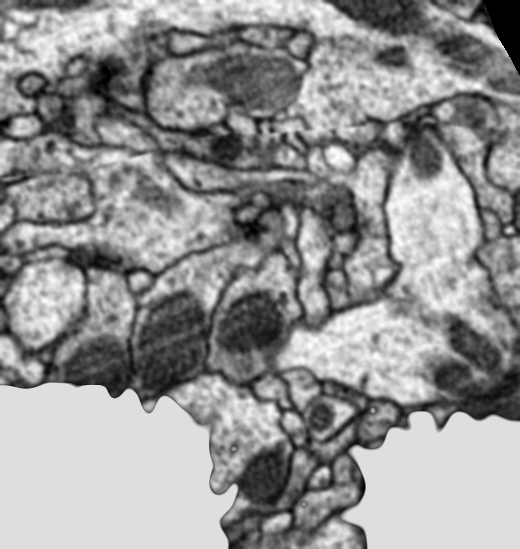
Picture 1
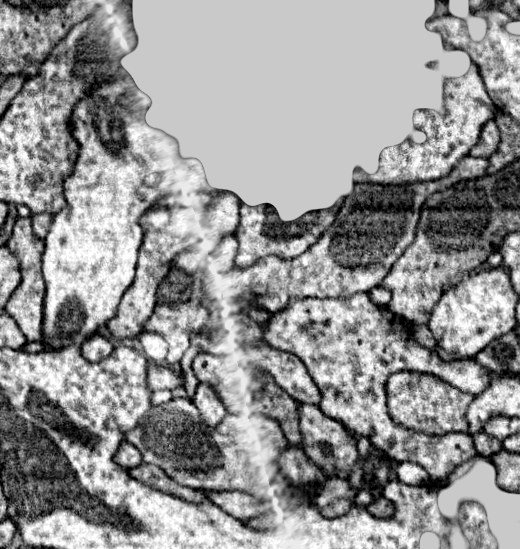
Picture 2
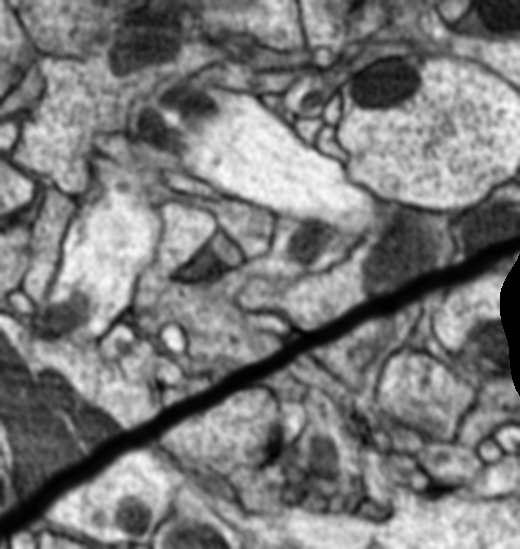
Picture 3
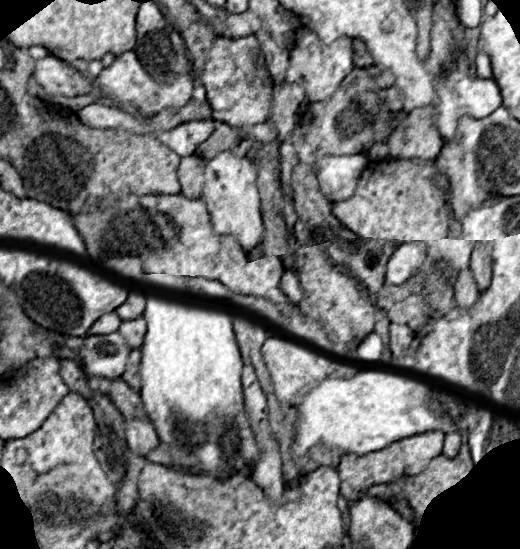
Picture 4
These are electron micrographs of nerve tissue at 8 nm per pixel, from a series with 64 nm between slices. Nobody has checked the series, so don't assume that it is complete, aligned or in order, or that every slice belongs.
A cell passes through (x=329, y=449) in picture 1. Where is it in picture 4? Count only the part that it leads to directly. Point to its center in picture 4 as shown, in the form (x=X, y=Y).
(x=130, y=403)

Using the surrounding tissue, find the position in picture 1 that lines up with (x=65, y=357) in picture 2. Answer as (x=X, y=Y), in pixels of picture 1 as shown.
(x=392, y=113)

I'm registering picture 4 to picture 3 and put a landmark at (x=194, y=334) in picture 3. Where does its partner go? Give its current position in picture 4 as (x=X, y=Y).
(x=354, y=333)

